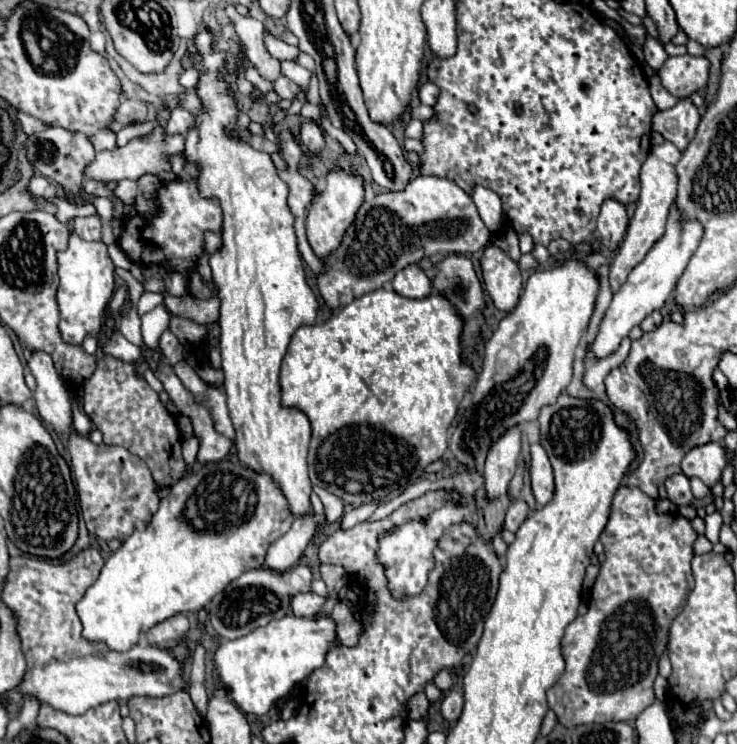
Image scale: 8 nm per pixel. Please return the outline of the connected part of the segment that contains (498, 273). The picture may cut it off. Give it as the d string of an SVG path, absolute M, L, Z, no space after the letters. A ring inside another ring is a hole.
M488 246L480 260L486 292L494 300L494 306L502 312L510 312L522 292L522 276L516 262L512 262L500 248Z

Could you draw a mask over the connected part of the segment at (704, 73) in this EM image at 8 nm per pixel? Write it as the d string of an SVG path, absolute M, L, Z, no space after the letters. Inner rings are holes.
M668 56L664 66L658 70L658 76L662 80L662 86L678 96L686 98L692 92L700 92L708 84L708 72L710 72L710 60L704 56Z

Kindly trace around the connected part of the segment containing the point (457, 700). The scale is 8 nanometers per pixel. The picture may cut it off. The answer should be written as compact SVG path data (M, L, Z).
M450 690L446 692L442 704L440 704L440 712L442 712L442 718L450 724L454 724L460 714L462 714L462 708L464 708L464 698L462 698L462 692L460 690Z

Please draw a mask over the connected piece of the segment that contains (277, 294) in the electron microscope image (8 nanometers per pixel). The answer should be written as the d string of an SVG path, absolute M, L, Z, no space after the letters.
M204 30L196 36L196 48L198 48L198 66L202 72L196 94L202 100L206 112L196 118L196 128L188 132L184 152L188 156L188 162L198 162L202 166L202 172L198 176L202 196L218 198L224 212L224 228L222 228L224 248L220 248L216 254L210 256L210 268L212 268L214 284L218 288L218 298L222 300L220 320L218 320L220 352L222 352L222 370L226 374L224 392L228 398L228 412L236 428L238 460L242 466L250 466L250 470L258 474L270 474L274 478L274 484L286 496L290 512L294 516L306 516L312 512L310 506L312 484L306 466L310 422L300 410L280 406L278 376L280 376L282 358L286 354L294 330L298 330L304 324L316 322L318 302L304 278L302 258L294 234L294 214L286 204L288 184L278 176L276 168L272 170L270 154L258 152L252 146L238 142L226 134L226 130L236 122L236 110L238 110L234 102L234 94L228 90L228 84L224 84L218 78L218 70L226 64L226 52L212 46L210 30Z

